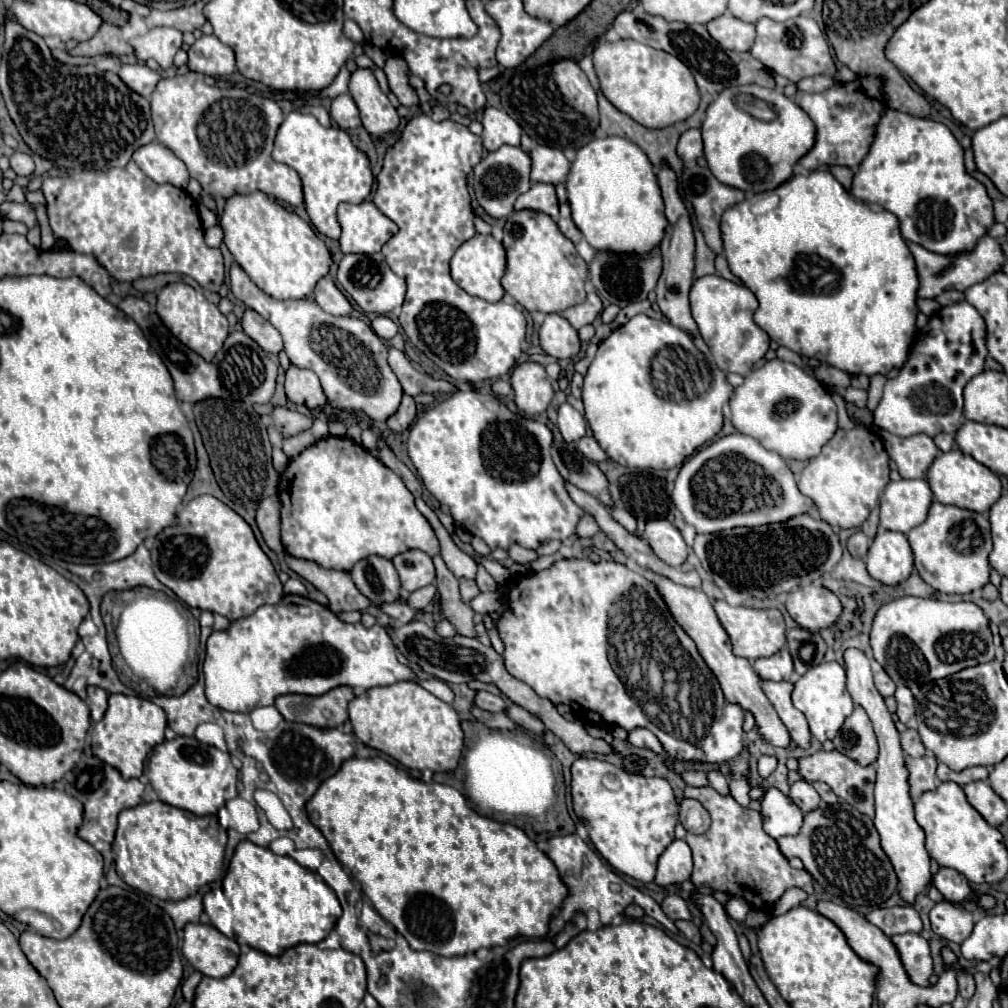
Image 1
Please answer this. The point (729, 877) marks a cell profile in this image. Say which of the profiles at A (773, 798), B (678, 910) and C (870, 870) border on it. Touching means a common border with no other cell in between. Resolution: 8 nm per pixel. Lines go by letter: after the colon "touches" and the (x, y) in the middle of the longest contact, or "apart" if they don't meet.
A: touches (764, 829)
B: apart
C: touches (780, 851)

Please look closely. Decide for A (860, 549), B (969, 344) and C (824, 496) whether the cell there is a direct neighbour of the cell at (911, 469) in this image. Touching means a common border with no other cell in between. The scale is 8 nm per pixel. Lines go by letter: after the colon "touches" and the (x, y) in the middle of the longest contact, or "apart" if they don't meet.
A: apart
B: touches (905, 436)
C: touches (884, 448)

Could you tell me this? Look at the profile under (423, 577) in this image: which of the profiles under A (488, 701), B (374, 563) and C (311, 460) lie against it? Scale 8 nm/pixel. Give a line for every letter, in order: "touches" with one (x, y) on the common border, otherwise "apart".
A: apart
B: touches (398, 575)
C: touches (412, 548)

